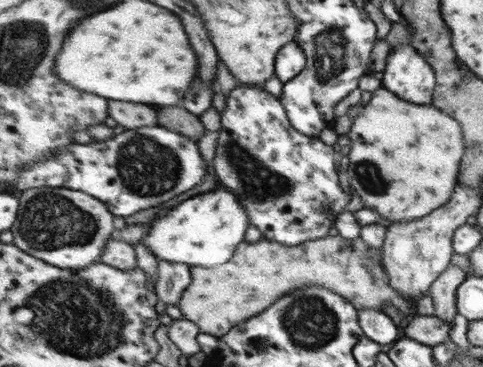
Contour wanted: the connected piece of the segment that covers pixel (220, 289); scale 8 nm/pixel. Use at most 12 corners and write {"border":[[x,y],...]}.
{"border":[[328,235],[246,242],[192,268],[179,307],[218,339],[302,286],[393,305],[383,248]]}

